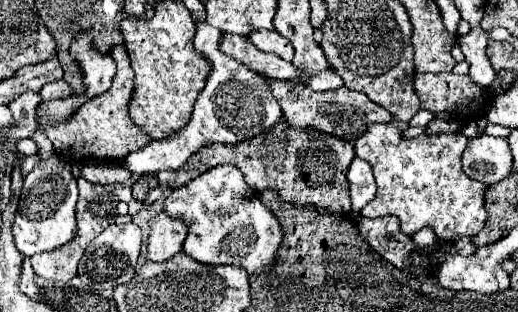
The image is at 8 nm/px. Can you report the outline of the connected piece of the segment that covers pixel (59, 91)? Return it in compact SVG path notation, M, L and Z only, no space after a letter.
M65 80L49 82L41 90L43 100L57 100L57 98L67 98L67 96L71 96L71 86Z

